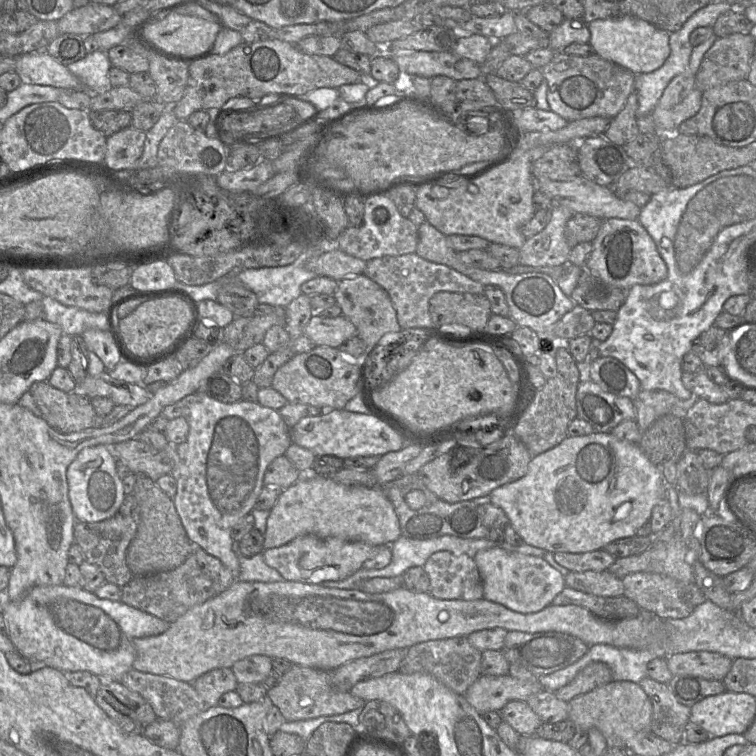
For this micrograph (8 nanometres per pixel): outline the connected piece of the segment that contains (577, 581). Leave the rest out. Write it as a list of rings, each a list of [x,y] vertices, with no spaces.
[[[610,570],[570,571],[564,576],[567,587],[605,597],[624,595],[622,578],[623,577],[616,576]]]

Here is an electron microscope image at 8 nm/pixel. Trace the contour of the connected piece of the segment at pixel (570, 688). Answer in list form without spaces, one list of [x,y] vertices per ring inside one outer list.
[[[592,662],[580,670],[568,684],[554,693],[559,699],[568,702],[611,681],[613,679],[609,666],[603,662]]]

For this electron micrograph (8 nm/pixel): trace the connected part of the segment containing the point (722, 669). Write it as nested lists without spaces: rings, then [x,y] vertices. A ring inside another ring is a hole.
[[[693,651],[677,653],[667,658],[672,675],[694,675],[706,680],[723,681],[733,660],[716,652]]]

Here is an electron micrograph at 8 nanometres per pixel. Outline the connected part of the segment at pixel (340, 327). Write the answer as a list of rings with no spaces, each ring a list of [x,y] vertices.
[[[315,313],[305,326],[302,335],[317,346],[338,348],[348,339],[357,336],[357,329],[344,315],[327,318]]]

